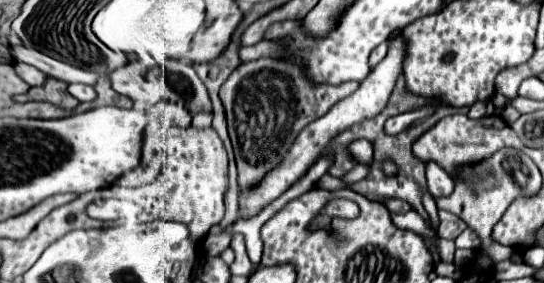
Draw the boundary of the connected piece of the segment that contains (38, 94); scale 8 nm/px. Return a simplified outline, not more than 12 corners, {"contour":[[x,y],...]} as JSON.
{"contour":[[46,77],[40,87],[18,95],[18,103],[46,101],[62,109],[74,109],[66,83]]}

